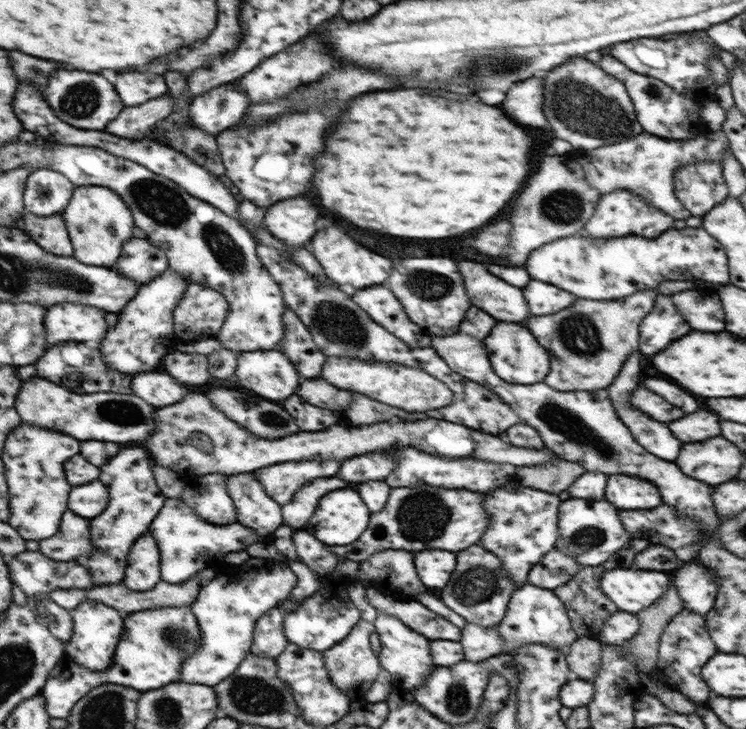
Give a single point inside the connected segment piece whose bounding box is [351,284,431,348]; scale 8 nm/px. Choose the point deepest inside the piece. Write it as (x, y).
(378, 301)

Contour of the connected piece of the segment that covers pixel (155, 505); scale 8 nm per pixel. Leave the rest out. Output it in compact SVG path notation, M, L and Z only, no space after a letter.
M124 447L116 456L114 464L110 462L108 468L102 468L102 482L109 490L109 506L101 512L96 518L90 519L90 543L92 543L92 552L90 556L78 556L76 560L84 565L90 573L96 586L109 585L122 582L125 578L126 562L130 547L136 539L149 530L150 523L156 518L158 511L162 508L164 501L167 499L160 488L158 488L156 480L153 476L152 466L154 459L146 448L140 447Z

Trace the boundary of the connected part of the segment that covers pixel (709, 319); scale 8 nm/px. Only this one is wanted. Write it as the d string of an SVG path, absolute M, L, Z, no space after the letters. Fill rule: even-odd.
M684 290L672 296L674 306L694 330L720 332L724 330L724 310L718 294L708 290Z

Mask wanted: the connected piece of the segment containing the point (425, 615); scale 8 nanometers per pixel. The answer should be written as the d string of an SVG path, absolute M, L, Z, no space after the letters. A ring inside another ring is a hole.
M374 587L366 588L366 597L378 609L378 613L385 612L395 616L414 631L422 633L428 640L458 642L461 639L462 634L454 624L450 624L446 618L432 612L416 600L397 601Z

